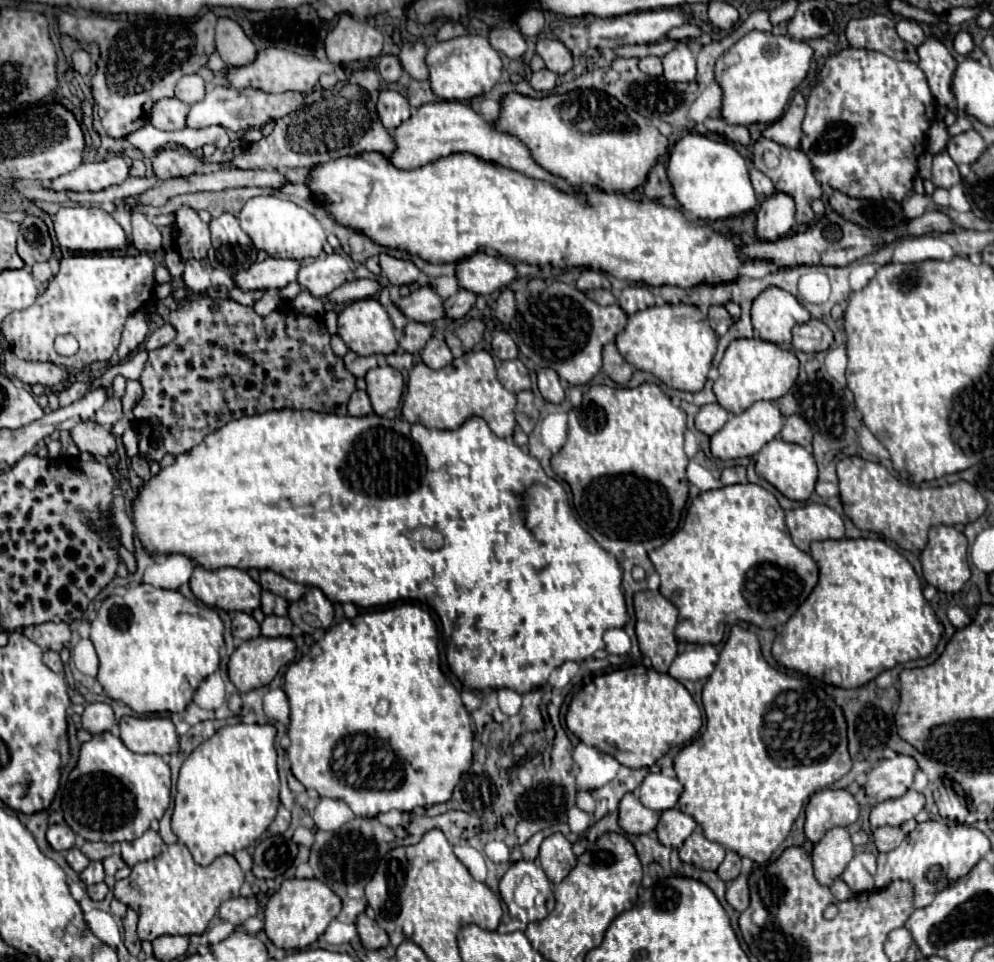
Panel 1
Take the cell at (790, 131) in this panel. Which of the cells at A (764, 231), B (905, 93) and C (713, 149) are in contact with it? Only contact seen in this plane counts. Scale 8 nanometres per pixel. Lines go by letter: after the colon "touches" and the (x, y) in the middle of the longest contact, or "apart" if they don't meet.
A: apart
B: touches (802, 121)
C: apart

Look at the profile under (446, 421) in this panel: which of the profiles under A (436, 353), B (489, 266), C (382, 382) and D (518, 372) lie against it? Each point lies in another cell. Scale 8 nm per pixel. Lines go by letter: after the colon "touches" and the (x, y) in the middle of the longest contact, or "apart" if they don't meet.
A: touches (432, 367)
B: apart
C: touches (402, 397)
D: touches (502, 383)

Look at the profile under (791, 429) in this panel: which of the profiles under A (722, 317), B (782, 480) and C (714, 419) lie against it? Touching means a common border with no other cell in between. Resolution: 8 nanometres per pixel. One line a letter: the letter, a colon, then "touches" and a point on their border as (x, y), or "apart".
A: apart
B: touches (793, 443)
C: apart

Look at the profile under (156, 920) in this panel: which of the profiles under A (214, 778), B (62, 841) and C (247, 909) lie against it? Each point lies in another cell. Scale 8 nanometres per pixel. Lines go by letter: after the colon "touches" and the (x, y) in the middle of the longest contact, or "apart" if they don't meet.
A: touches (195, 860)
B: apart
C: touches (224, 901)

